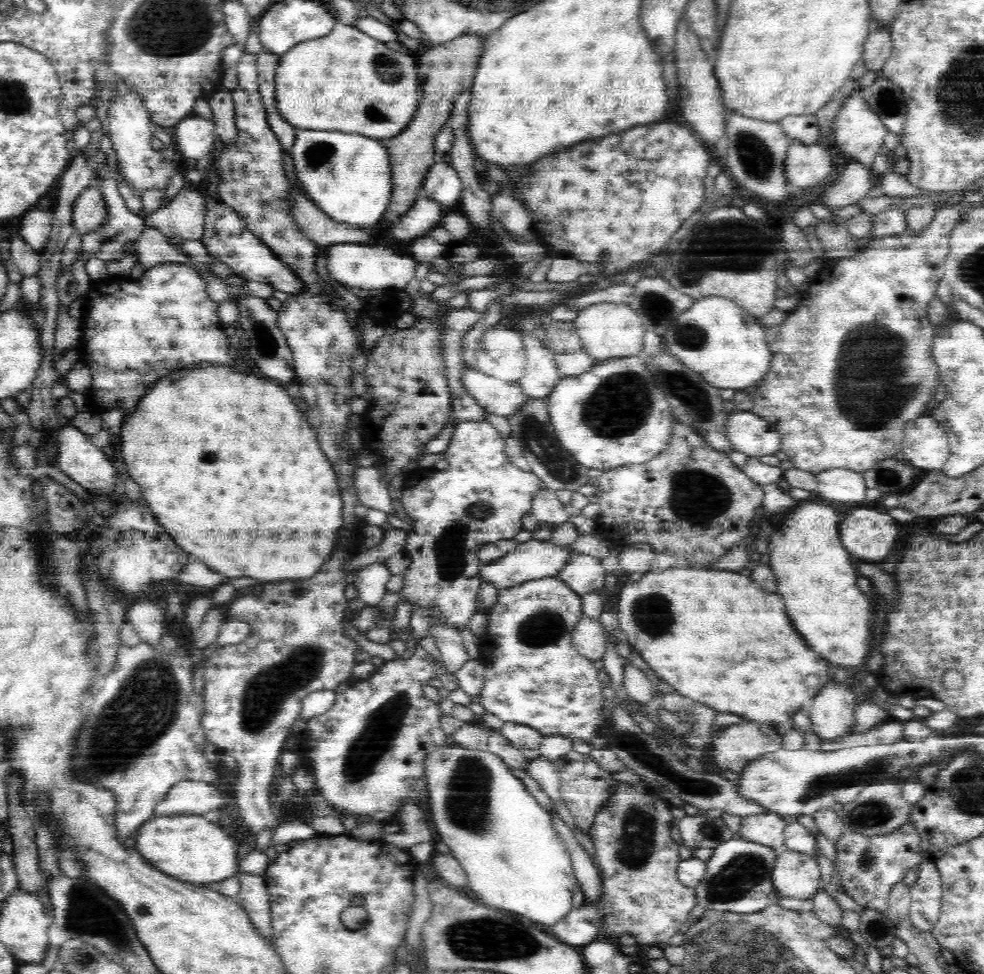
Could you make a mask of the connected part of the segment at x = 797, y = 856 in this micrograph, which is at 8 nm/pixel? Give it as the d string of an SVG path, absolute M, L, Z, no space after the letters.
M790 849L779 851L771 877L776 893L791 899L812 899L822 882L822 872L813 854Z

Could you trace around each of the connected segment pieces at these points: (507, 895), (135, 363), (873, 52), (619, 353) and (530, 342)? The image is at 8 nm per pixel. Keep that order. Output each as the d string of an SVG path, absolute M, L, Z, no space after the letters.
M456 744L430 752L424 758L424 769L428 792L432 794L430 824L434 822L442 842L446 842L450 854L464 867L468 875L467 885L480 902L518 912L548 926L564 918L573 909L572 898L579 885L572 859L553 827L551 814L538 804L532 794L528 794L524 783L512 774L512 769L490 751L468 750Z
M168 262L148 268L138 282L104 282L91 280L86 294L86 315L82 320L83 338L81 347L86 359L83 365L92 373L89 395L99 411L120 407L124 416L132 414L138 400L152 386L174 370L208 362L234 367L232 355L228 353L229 338L224 335L226 324L218 317L218 302L214 302L206 292L204 279L199 269L180 262Z
M890 26L878 27L865 39L863 60L866 70L878 73L892 55L892 32Z
M599 302L598 304L587 306L578 311L578 316L573 320L573 323L576 326L576 332L580 335L580 341L582 341L581 348L584 349L584 353L594 357L594 364L607 358L627 357L642 353L642 338L644 338L644 333L646 332L646 325L641 316L629 304Z
M522 332L522 343L524 343L527 368L518 383L528 397L545 400L561 379L560 371L556 367L556 355L536 336Z

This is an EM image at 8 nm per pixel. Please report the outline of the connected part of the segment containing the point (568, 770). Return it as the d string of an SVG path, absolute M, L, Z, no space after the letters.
M572 750L554 761L553 765L561 780L560 793L562 793L563 804L574 817L575 826L589 833L590 828L594 826L595 816L608 806L617 782L589 754Z

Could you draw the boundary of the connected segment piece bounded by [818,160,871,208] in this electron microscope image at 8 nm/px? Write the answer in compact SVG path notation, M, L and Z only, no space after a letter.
M855 160L849 163L839 179L832 182L820 195L818 203L842 208L866 197L870 188L870 169Z

